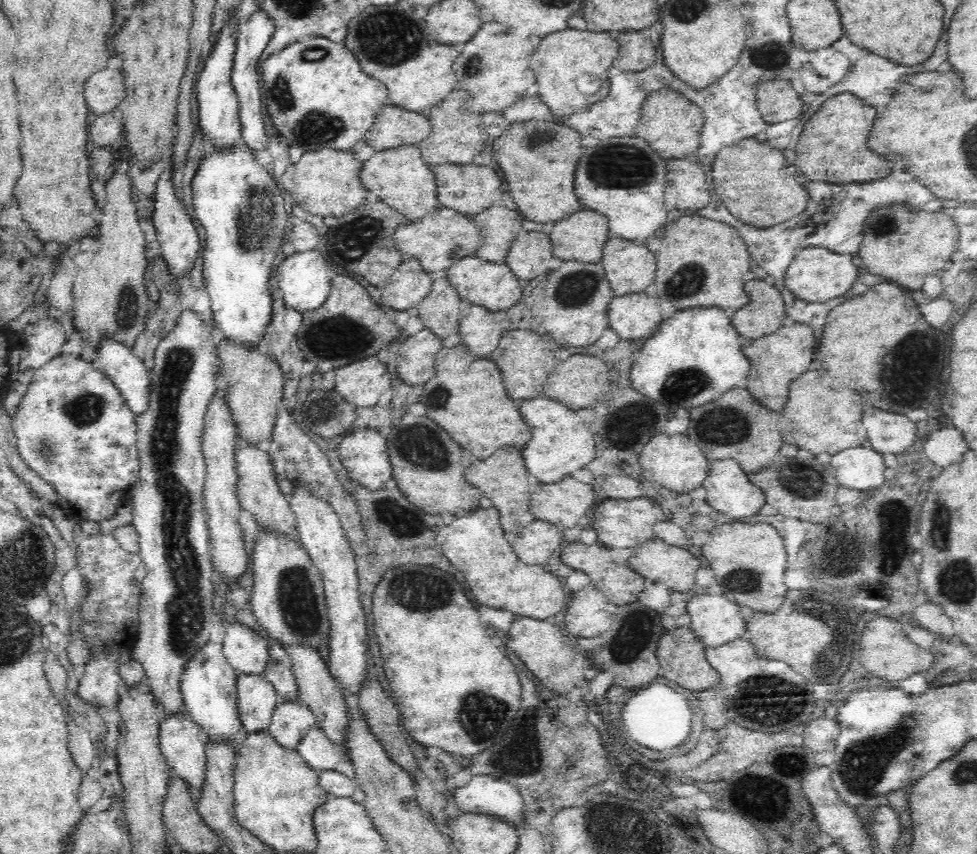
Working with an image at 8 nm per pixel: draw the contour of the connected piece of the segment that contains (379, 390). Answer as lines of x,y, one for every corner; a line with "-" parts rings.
376,355
351,362
334,371
334,390
338,391
346,399
346,402
356,407
374,406
380,400
382,393
385,393
392,386
392,377
386,363
380,362

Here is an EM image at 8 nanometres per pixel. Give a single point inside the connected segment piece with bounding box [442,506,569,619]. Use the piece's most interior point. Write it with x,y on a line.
475,543

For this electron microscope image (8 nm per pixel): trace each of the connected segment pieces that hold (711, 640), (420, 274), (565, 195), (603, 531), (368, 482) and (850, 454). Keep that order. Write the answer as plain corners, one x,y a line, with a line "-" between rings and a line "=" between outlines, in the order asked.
697,590
687,604
691,616
691,629
707,647
719,647
740,637
747,636
747,620
740,610
741,605
726,598
723,594
709,594
=
417,258
402,261
396,273
381,287
382,306
406,311
416,307
430,294
432,282
=
533,118
510,123
493,141
493,152
498,152
512,203
522,217
536,222
556,222
584,208
575,191
574,178
578,162
584,154
582,133
560,124
560,118
=
644,496
631,501
607,498
592,511
592,528
598,533
599,542
605,547
633,548
655,536
654,526
664,521
662,507
=
372,427
345,434
339,454
350,475
370,489
382,488
393,480
388,440
=
872,446
846,448
831,455
832,468
839,486
846,488
878,488
886,480
886,463
881,452

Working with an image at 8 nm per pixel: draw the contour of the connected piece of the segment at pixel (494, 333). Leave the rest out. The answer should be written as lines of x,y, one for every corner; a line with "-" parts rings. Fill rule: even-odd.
465,304
458,333
472,356
484,358
499,346
506,331
500,324
503,316
502,311
492,312
478,304

